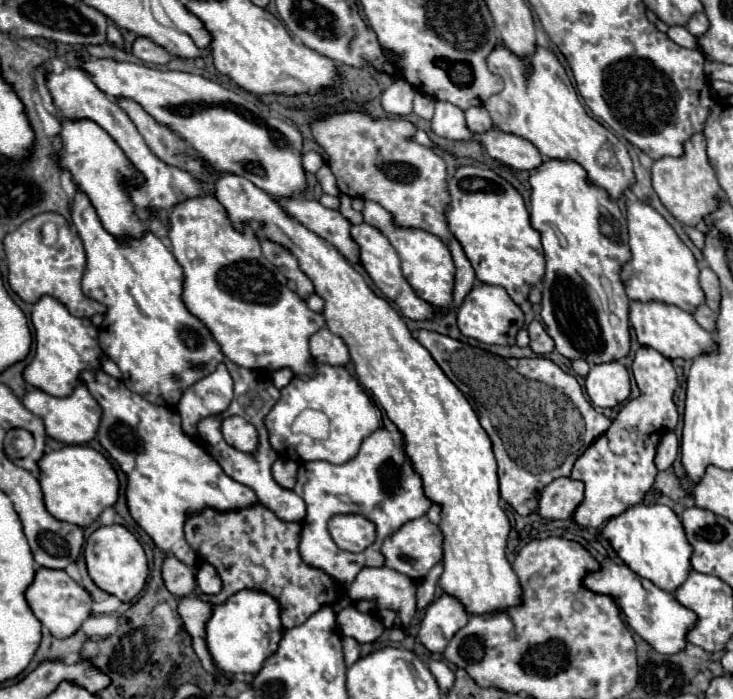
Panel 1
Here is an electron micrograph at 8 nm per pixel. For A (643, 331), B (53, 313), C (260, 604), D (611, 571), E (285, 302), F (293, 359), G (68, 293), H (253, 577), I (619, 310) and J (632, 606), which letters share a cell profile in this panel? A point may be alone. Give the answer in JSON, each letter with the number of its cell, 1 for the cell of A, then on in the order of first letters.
{"A":1,"B":2,"C":3,"D":4,"E":5,"F":5,"G":6,"H":7,"I":8,"J":4}

